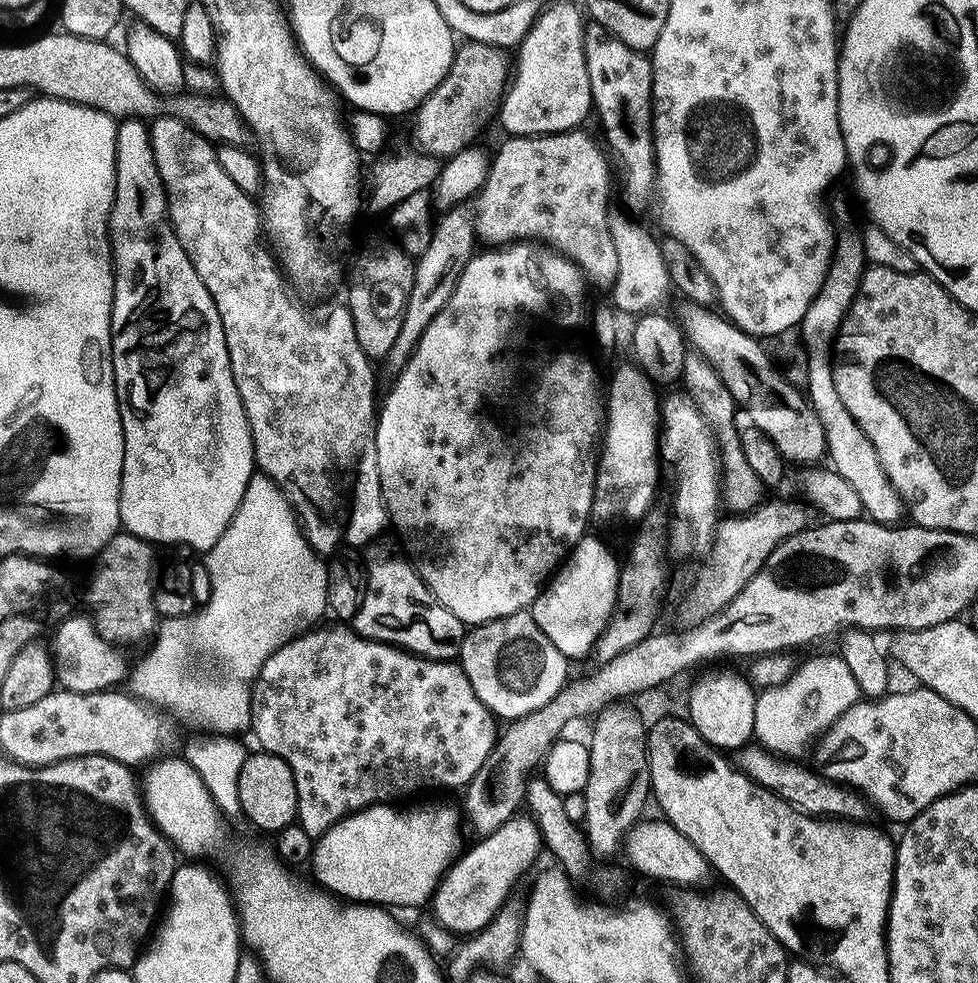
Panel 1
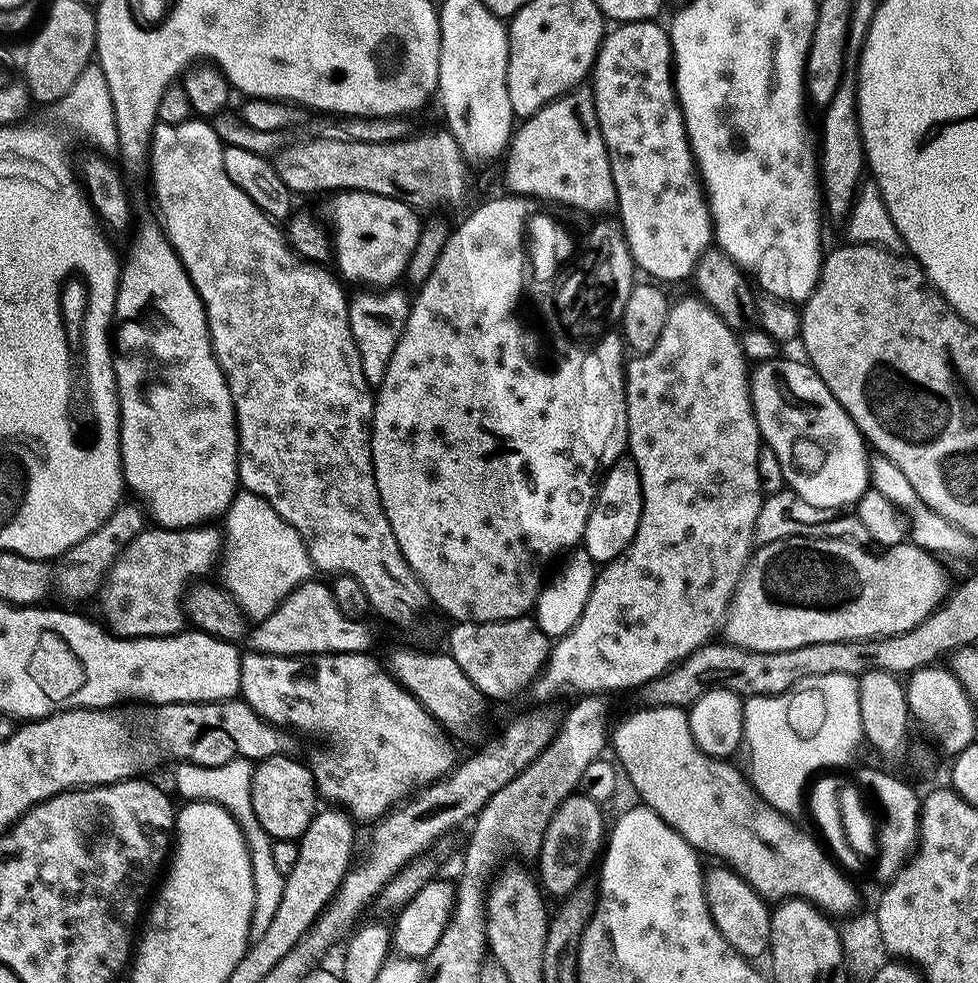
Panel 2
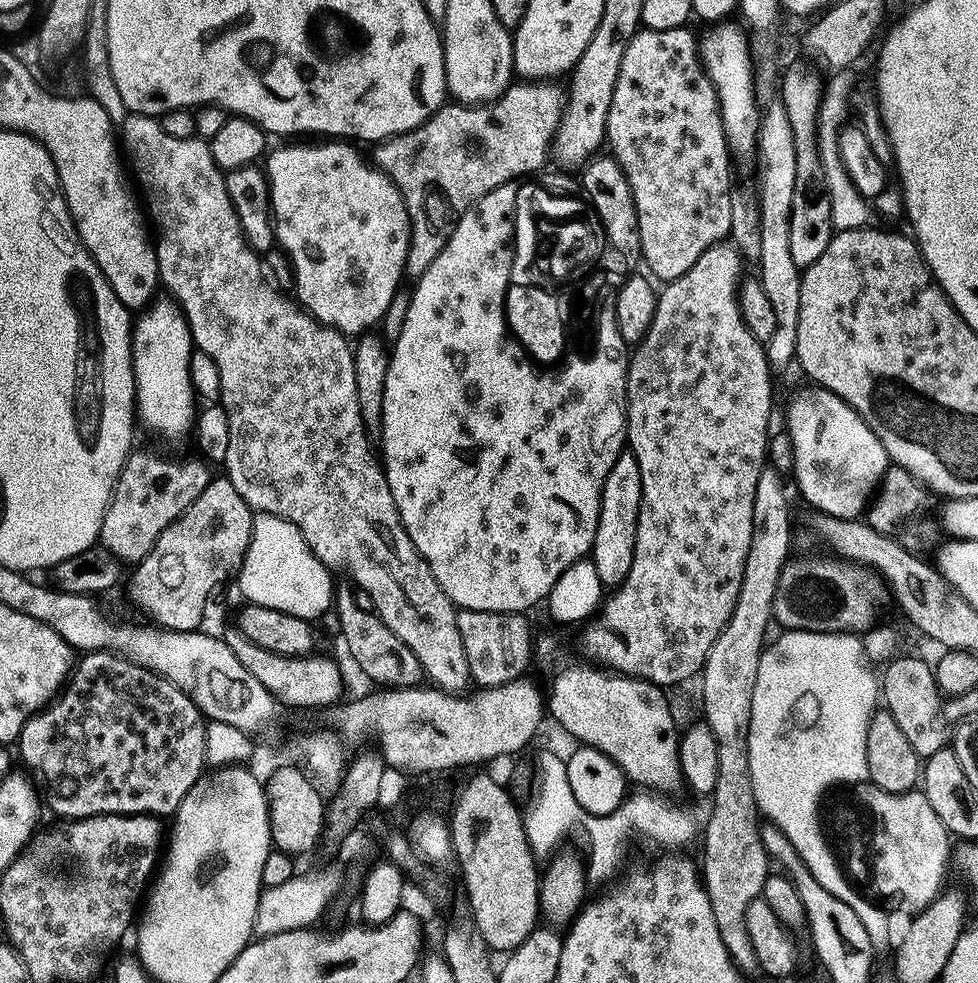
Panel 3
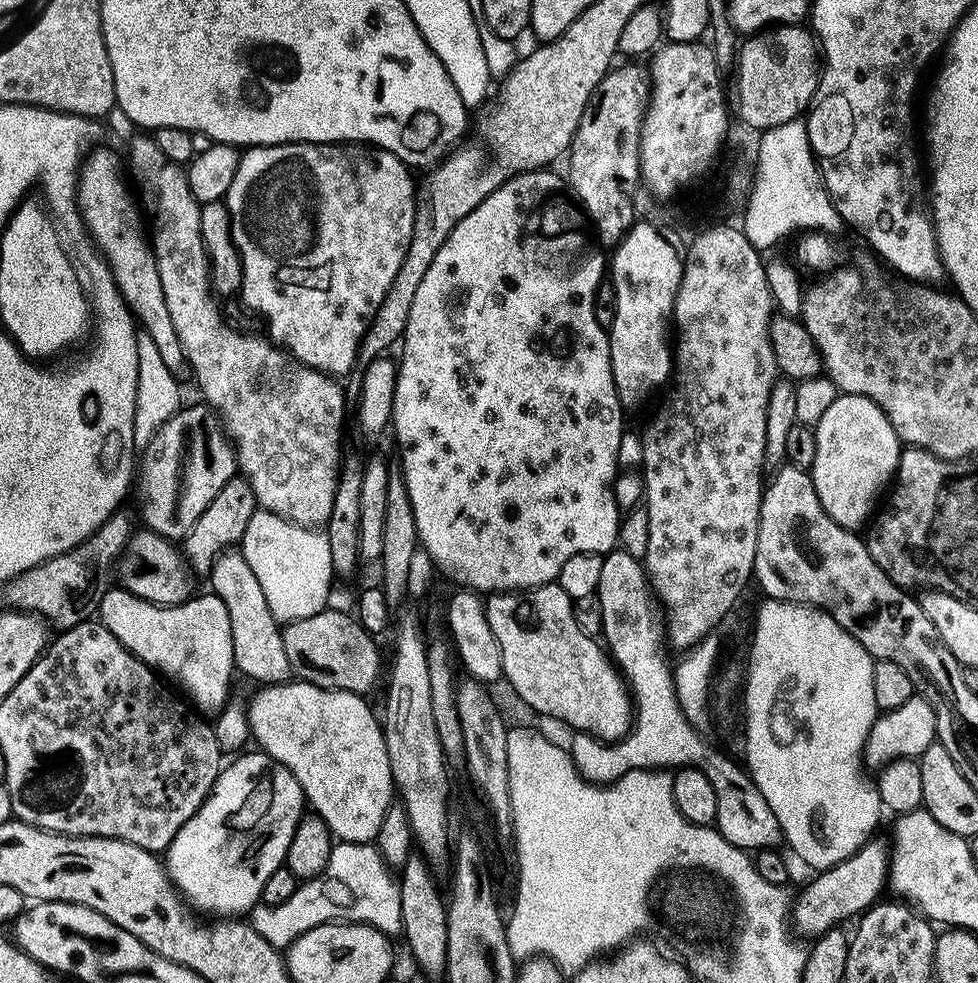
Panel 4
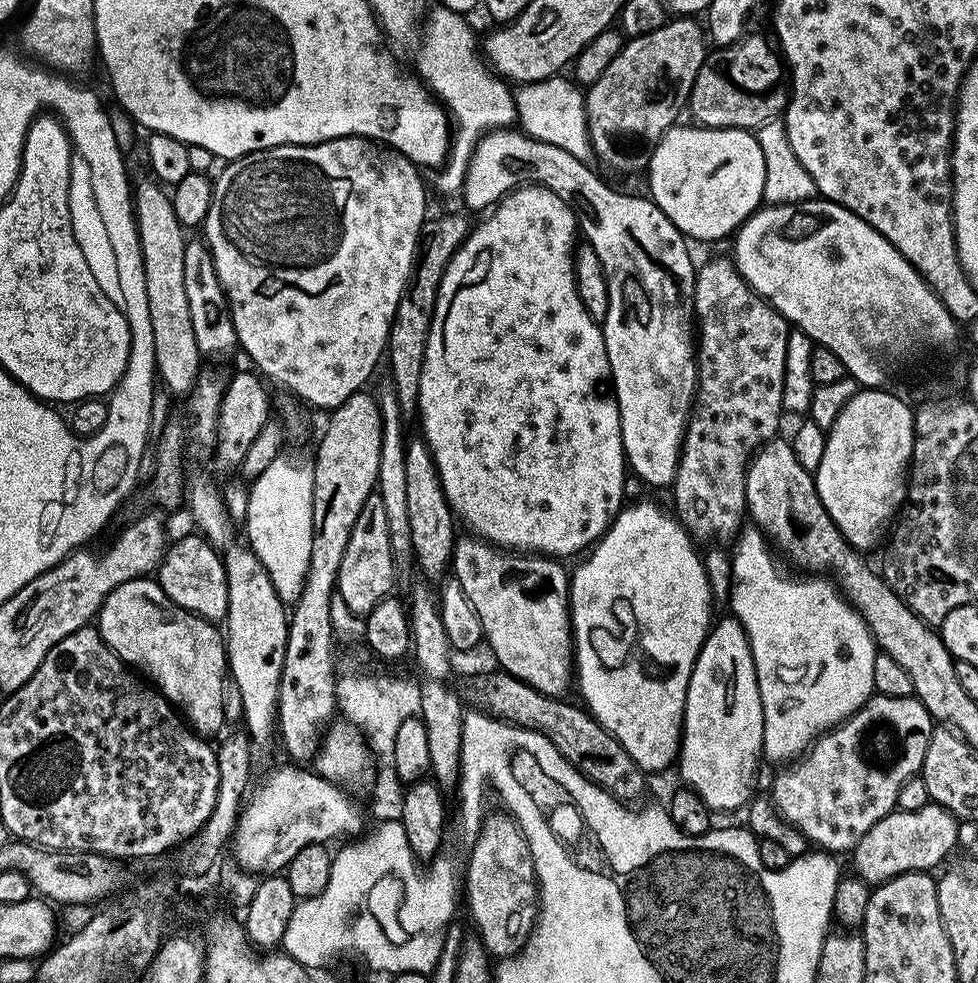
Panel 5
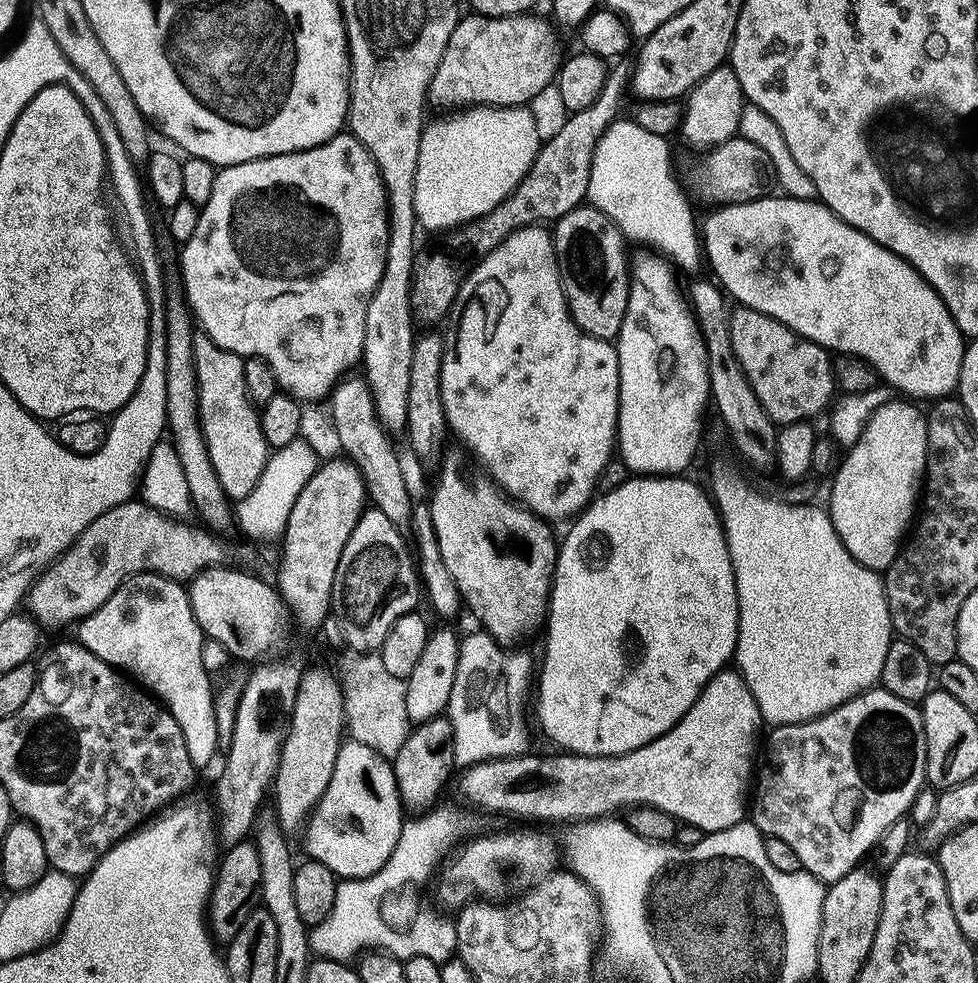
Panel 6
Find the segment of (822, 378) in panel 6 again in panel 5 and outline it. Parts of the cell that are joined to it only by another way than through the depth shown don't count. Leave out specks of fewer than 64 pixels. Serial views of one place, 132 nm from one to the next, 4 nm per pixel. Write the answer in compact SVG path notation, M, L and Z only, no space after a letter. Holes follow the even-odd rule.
M731 259L708 260L702 263L696 270L696 289L694 290L694 320L698 325L698 351L696 353L696 398L692 406L692 414L688 417L688 429L684 432L684 445L680 447L680 461L676 467L676 479L670 485L672 500L676 503L675 515L688 531L693 541L700 540L728 540L731 541L745 527L746 524L746 469L753 452L765 444L767 440L773 439L780 428L780 414L785 411L783 406L783 384L786 374L787 338L790 325L783 316L773 310L767 300L761 300L755 292L749 288L747 282L740 277L740 271Z

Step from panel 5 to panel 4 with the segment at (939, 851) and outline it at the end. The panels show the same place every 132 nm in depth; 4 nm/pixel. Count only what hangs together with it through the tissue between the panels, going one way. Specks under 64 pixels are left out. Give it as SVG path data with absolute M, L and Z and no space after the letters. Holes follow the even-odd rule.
M873 838L867 844L863 844L850 858L846 858L838 866L825 868L809 882L801 892L800 897L795 897L790 908L790 920L801 932L801 937L815 938L823 932L843 925L843 920L859 917L868 911L873 904L881 899L880 891L888 884L889 857L886 848Z

